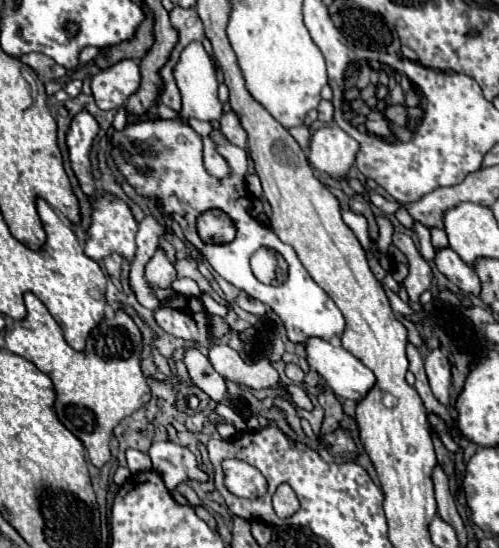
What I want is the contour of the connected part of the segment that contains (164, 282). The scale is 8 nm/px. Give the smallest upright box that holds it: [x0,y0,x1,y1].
[145,250,177,288]

